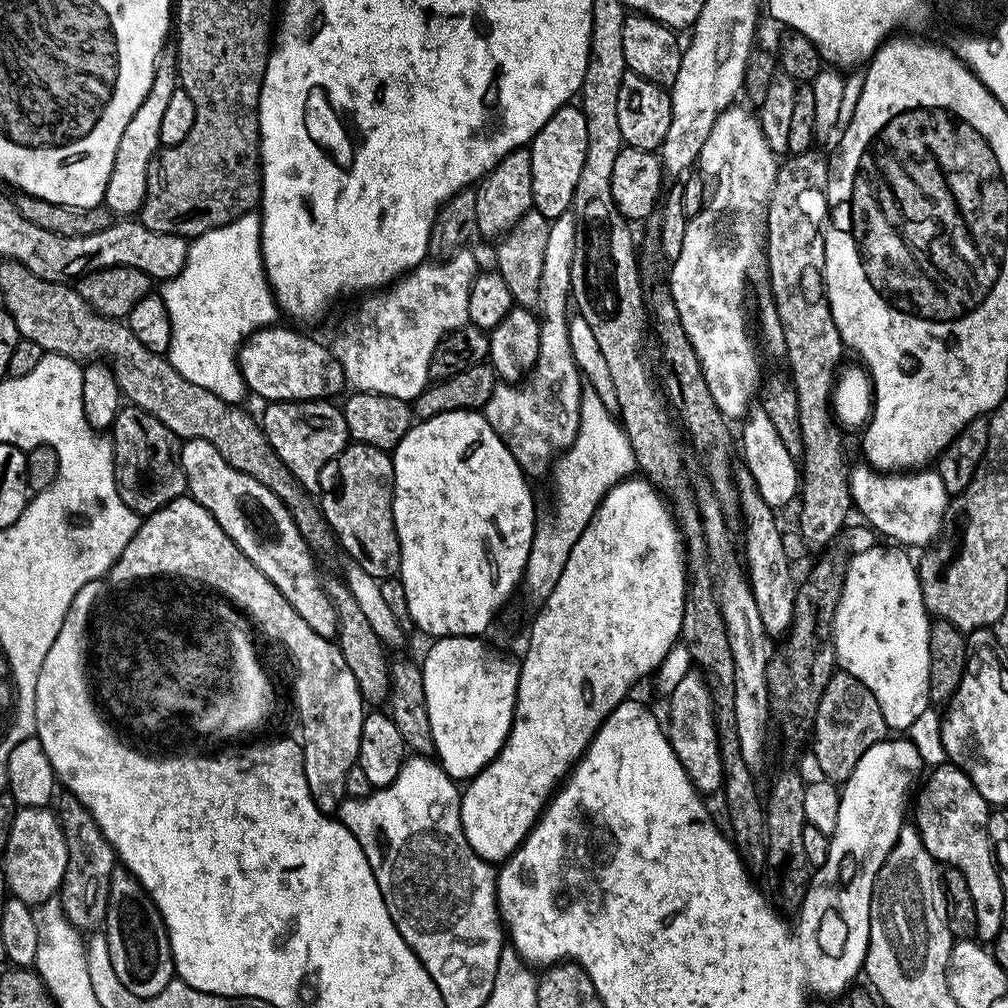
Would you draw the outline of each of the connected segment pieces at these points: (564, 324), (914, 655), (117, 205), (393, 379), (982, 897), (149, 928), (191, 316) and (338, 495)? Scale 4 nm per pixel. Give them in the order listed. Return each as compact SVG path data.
M571 209L563 212L550 222L546 250L543 252L542 278L539 288L539 311L541 324L539 330L539 352L535 366L529 373L528 380L519 384L498 382L491 398L482 410L483 416L491 428L501 438L519 466L530 478L544 477L551 469L553 460L572 444L577 436L581 416L581 394L584 389L584 378L574 362L570 350L568 318L570 315L570 295L572 286L575 239L577 238L577 220Z
M888 546L892 548L864 548L861 552L851 553L848 567L844 569L844 585L838 598L838 610L834 614L834 626L832 637L836 647L836 663L845 672L849 672L874 698L878 698L878 706L882 710L882 718L888 723L889 729L908 728L927 708L930 708L928 699L928 679L930 678L930 616L924 606L920 586L920 574L914 560L907 556L905 549L900 546Z
M172 54L161 55L150 90L146 98L142 98L142 106L134 110L134 118L130 118L130 122L126 122L126 130L122 130L122 139L118 141L118 154L114 154L114 166L106 182L103 207L117 217L131 217L139 213L140 207L144 205L150 162L162 147L158 138L158 129L165 114L166 105L170 103L170 97L174 95L177 87L177 59Z
M461 250L439 262L420 264L391 286L383 290L373 290L357 299L360 301L356 308L350 309L337 322L336 329L332 332L332 340L330 339L332 353L342 366L347 387L358 392L386 394L409 402L422 395L430 383L430 358L438 342L448 332L463 328L468 323L470 286L477 271L476 256L472 250Z
M951 762L943 763L929 774L928 781L926 776L919 785L920 793L919 788L915 793L914 827L934 859L962 870L962 878L966 878L966 886L970 886L970 898L974 898L975 939L991 942L998 938L998 930L1002 930L1002 882L998 878L996 859L992 856L992 843L988 837L990 805L982 794L978 794L974 782L970 782L961 768Z
M118 866L110 878L108 909L102 925L108 943L110 962L118 982L142 998L156 996L174 978L176 967L172 961L170 938L158 906L148 896L147 890L127 868Z
M255 211L243 212L238 218L234 218L226 226L218 226L209 232L203 232L201 236L195 237L189 243L188 257L184 263L184 269L180 271L174 278L163 281L160 295L166 302L167 313L170 314L170 326L172 327L172 345L167 350L168 361L175 364L178 374L182 374L186 378L190 378L190 382L194 382L194 386L202 386L206 390L210 390L214 394L218 394L218 398L222 398L227 404L240 404L243 396L249 395L248 387L244 381L244 376L240 372L240 347L244 345L244 341L258 331L259 328L270 328L277 323L278 309L276 307L276 297L272 295L272 287L268 284L266 278L266 270L262 262L262 254L260 253L260 218Z
M349 443L334 461L336 477L318 503L324 521L331 528L339 547L352 557L351 563L362 566L366 574L381 581L395 577L400 570L400 543L394 526L394 466L391 455L381 448Z

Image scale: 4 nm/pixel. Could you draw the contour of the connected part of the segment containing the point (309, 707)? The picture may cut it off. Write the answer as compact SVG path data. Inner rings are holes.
M188 494L171 500L157 512L151 512L141 519L140 529L136 531L134 538L130 538L130 542L126 542L126 550L118 554L114 566L108 571L107 579L116 584L124 584L120 586L132 586L153 578L168 578L164 576L181 576L184 579L181 581L197 580L198 583L205 584L208 587L205 589L235 604L259 631L261 628L266 635L273 636L288 651L297 672L296 708L300 711L300 724L304 727L302 747L306 786L310 786L310 794L318 810L335 813L346 799L346 774L350 774L350 770L358 764L358 746L366 715L365 698L358 690L358 682L354 674L350 674L350 666L346 666L346 658L342 658L339 647L332 640L322 638L322 634L314 634L314 630L306 626L306 621L298 615L298 610L294 610L294 606L286 602L282 590L278 590L278 586L274 586L274 582L270 582L270 578L266 578L266 574L262 574L262 570L258 570L258 566L254 566L254 562L250 562L250 558L242 554L242 550L228 537L226 530L222 530L214 517Z

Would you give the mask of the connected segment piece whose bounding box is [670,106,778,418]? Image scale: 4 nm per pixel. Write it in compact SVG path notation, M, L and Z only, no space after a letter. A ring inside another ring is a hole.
M740 107L728 108L718 117L714 122L714 130L710 130L710 138L706 138L702 146L698 173L704 180L707 200L704 201L701 212L689 219L686 239L682 242L682 254L678 254L678 258L670 264L670 287L678 314L681 315L682 326L686 330L686 337L701 363L711 397L717 403L721 414L727 418L740 418L747 413L754 400L754 389L762 380L760 360L756 357L756 344L748 333L744 291L748 288L747 280L752 267L759 260L761 263L766 256L768 199L774 190L778 167L777 153L770 150L770 142L766 142L766 134L762 134L759 115L751 107Z

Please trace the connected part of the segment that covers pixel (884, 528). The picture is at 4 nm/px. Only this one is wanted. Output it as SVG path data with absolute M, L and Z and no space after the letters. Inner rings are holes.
M860 462L857 468L853 467L848 474L848 486L850 488L850 494L852 495L852 503L855 511L861 512L862 515L868 519L868 524L872 528L877 528L884 536L889 536L889 541L895 542L900 546L909 546L908 544L924 544L928 546L933 543L939 537L941 528L944 527L944 511L948 509L949 495L946 490L946 486L942 486L942 478L934 470L908 470L905 472L878 472L875 468L869 466L867 463Z

